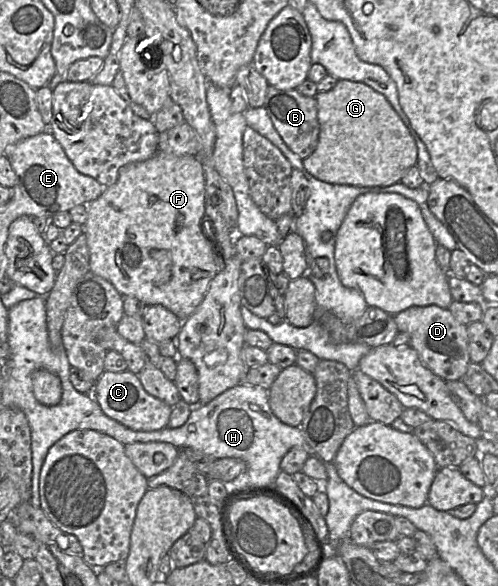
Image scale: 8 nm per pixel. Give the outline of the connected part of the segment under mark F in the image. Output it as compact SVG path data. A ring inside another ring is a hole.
M158 151L145 161L124 166L120 170L118 179L111 186L102 189L102 194L95 200L83 205L86 205L87 211L87 220L83 225L83 231L87 238L90 271L111 282L123 296L133 296L147 306L162 305L181 320L188 318L204 299L211 280L224 267L222 257L204 235L201 226L205 212L205 162L200 156L175 156Z

